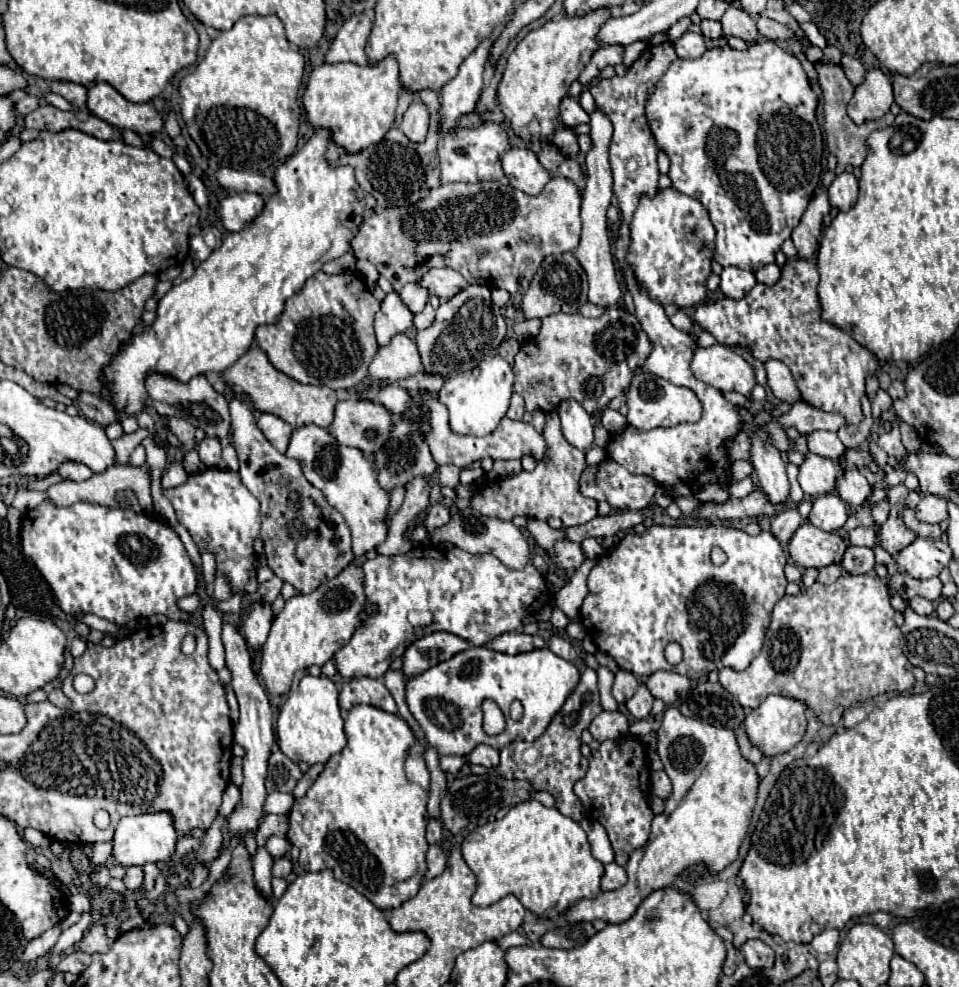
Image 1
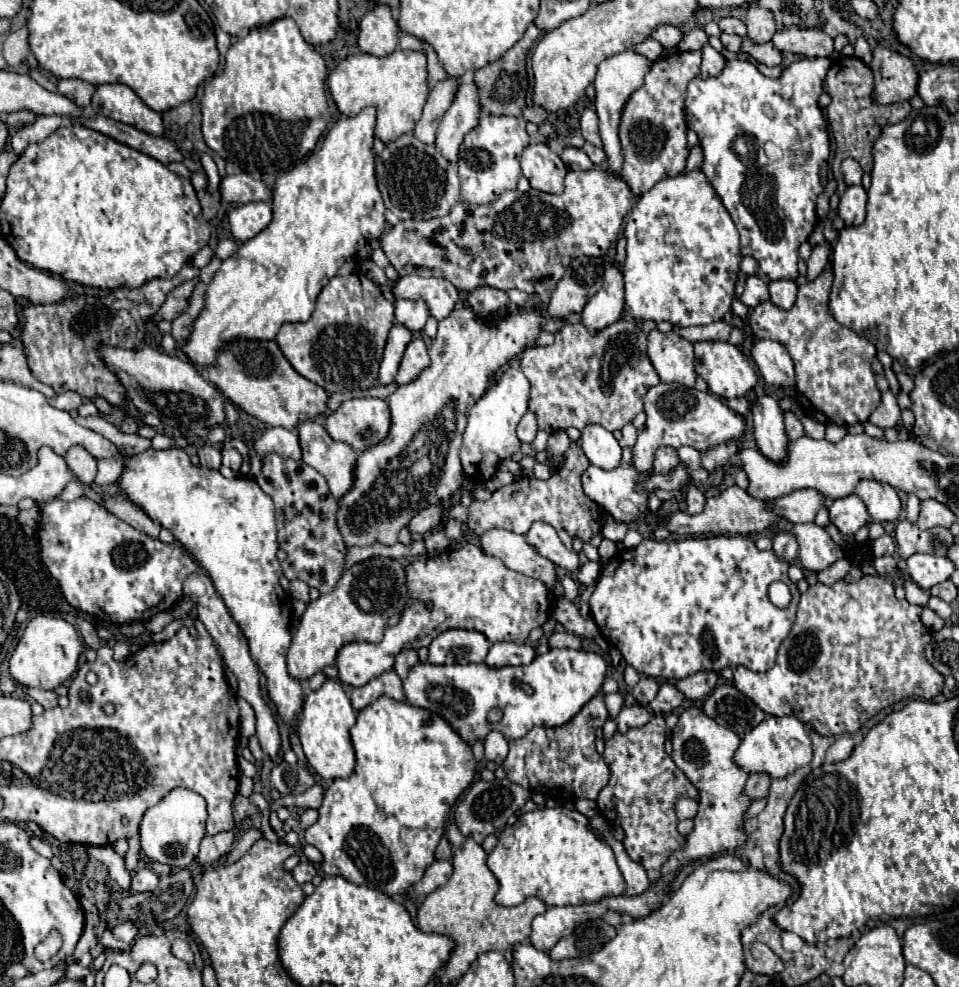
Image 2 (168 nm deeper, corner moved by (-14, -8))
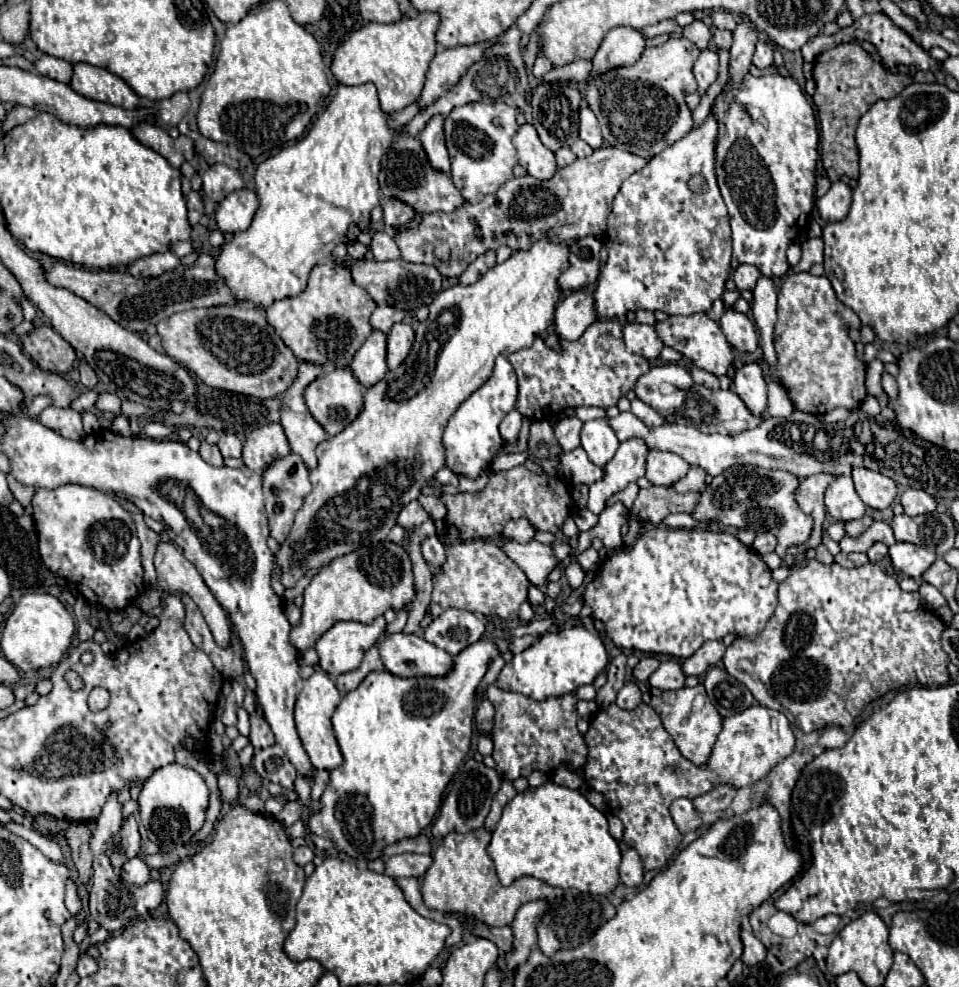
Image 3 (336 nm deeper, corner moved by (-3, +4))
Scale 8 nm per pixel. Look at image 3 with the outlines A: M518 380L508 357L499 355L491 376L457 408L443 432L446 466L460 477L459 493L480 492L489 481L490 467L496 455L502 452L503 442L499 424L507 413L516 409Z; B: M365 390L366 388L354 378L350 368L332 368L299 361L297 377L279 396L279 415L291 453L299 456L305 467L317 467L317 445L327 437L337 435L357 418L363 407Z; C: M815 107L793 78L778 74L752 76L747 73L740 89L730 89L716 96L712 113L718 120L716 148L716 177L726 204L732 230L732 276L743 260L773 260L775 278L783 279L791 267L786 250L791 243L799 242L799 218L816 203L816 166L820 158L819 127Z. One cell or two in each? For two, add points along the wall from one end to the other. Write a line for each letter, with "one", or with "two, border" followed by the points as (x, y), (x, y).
A: two, border (489, 469), (487, 468), (474, 479), (465, 475), (460, 477)
B: two, border (333, 368), (314, 379), (302, 392), (302, 397), (308, 411), (328, 436)
C: one

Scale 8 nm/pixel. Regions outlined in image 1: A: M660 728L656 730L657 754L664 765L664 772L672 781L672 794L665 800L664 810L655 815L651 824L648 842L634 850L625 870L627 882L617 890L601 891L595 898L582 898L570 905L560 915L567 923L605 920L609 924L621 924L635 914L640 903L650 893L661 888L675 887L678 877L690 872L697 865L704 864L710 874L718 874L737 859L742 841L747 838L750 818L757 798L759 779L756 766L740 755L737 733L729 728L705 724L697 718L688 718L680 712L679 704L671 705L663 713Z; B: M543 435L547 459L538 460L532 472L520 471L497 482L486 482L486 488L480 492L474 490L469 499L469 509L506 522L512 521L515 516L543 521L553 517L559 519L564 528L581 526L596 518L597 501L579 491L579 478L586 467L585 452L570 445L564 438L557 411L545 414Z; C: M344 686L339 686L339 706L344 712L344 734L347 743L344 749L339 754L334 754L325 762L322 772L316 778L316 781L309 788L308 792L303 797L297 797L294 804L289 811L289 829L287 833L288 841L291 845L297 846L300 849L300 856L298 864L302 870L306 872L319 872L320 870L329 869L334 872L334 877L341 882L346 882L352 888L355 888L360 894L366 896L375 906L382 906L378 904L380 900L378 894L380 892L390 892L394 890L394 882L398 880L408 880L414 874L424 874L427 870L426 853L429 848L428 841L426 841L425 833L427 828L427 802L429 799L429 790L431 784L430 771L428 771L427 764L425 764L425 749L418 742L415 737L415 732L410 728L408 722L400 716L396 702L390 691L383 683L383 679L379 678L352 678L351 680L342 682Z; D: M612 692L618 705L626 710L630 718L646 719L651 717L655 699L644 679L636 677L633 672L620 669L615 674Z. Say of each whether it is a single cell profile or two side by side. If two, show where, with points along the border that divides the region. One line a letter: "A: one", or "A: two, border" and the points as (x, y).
A: one
B: one
C: two, border (344, 712), (356, 703), (367, 703), (380, 707), (385, 711), (397, 713)
D: two, border (640, 679), (635, 692), (624, 703), (623, 707)

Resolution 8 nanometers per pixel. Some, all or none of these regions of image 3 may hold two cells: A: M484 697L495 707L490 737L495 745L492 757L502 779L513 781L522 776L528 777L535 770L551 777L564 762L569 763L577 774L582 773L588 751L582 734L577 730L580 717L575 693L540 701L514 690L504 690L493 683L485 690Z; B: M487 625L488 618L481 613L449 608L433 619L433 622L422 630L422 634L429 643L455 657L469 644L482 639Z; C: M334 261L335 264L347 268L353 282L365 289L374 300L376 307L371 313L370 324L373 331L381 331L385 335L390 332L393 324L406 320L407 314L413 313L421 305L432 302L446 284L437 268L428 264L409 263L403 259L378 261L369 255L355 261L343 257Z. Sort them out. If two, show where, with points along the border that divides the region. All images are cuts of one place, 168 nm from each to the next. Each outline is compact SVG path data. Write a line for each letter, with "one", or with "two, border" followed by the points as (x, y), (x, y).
A: one
B: one
C: two, border (376, 305), (393, 305), (402, 309), (406, 314)

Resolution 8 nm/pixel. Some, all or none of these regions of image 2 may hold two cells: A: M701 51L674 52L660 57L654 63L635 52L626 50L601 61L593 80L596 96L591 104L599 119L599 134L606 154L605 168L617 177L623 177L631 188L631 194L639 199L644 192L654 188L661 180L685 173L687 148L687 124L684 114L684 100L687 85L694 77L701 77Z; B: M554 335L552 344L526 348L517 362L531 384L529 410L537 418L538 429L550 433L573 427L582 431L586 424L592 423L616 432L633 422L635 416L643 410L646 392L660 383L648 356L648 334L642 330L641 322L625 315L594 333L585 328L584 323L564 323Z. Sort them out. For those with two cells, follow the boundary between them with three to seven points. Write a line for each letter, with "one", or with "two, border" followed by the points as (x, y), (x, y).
A: two, border (652, 62), (643, 84), (627, 99), (621, 112), (618, 137), (623, 156), (622, 176)
B: one

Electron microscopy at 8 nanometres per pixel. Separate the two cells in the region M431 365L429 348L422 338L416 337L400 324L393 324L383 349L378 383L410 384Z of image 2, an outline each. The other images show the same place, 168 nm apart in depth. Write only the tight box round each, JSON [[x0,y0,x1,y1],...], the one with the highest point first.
[[378,324,415,384],[394,337,431,385]]

